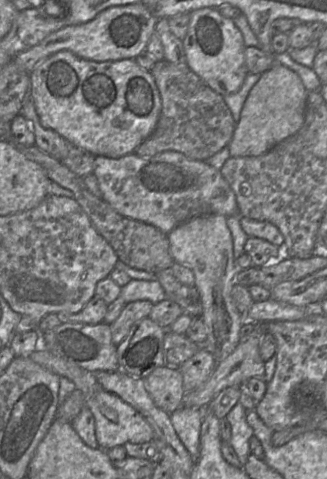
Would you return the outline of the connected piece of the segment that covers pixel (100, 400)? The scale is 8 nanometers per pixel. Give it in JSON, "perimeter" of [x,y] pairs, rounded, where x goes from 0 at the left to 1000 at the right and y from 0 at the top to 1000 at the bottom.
{"perimeter":[[[128,718],[116,722],[116,731],[89,741],[89,747],[147,775],[183,787],[208,789],[226,800],[229,810],[254,820],[260,848],[281,860],[291,875],[291,908],[303,935],[327,942],[388,923],[431,927],[468,916],[468,894],[440,868],[358,825],[312,812],[284,779],[254,772],[229,760],[162,739],[138,729]]]}

